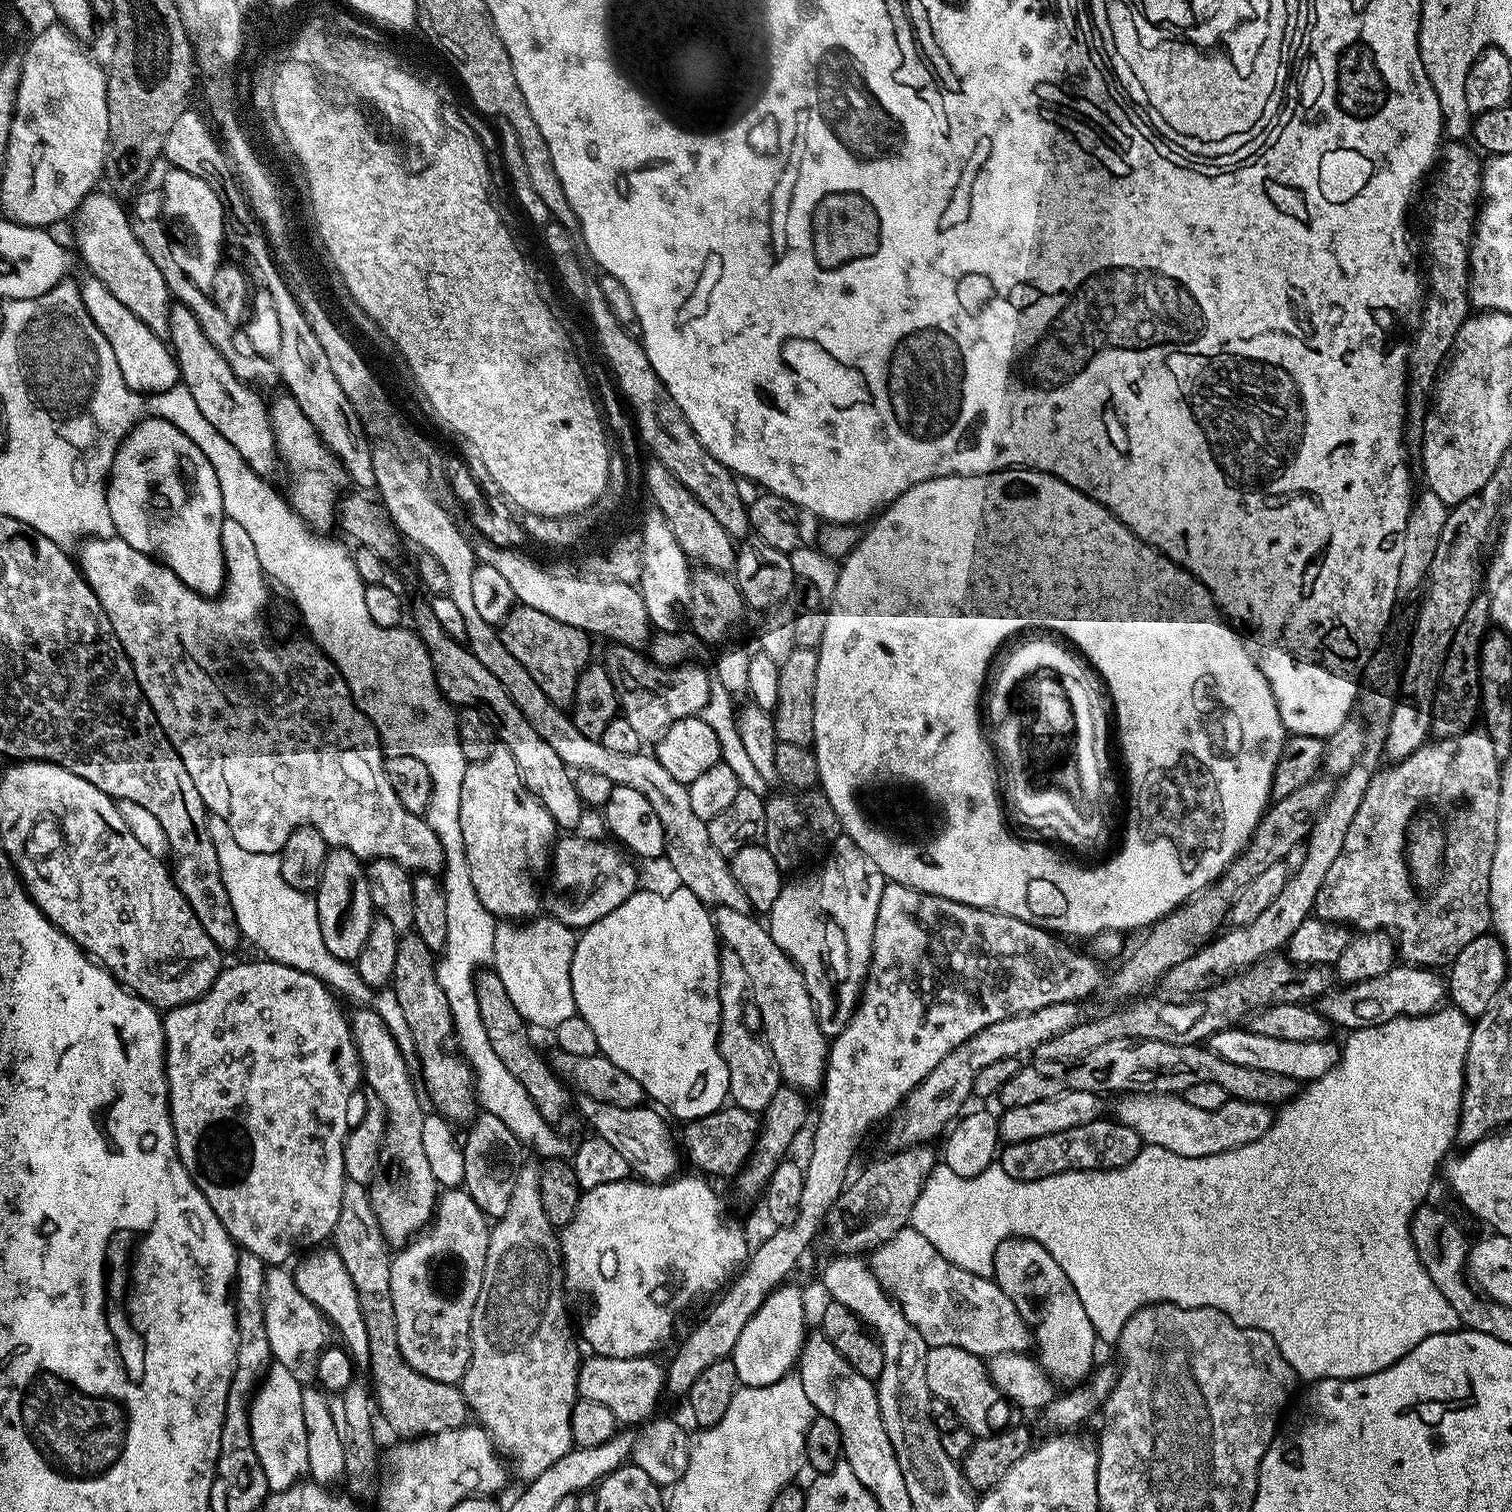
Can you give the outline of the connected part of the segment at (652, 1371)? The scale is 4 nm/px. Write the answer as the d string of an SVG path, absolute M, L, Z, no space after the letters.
M589 1355L581 1363L576 1387L579 1399L598 1402L614 1413L617 1425L636 1426L651 1421L657 1415L660 1395L666 1392L666 1372L652 1361L651 1355L634 1358L610 1358L609 1356Z

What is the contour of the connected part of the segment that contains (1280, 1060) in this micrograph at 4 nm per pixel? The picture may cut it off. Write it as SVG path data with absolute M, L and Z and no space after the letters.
M1237 1026L1215 1032L1209 1036L1206 1044L1218 1058L1234 1062L1234 1066L1254 1066L1254 1070L1270 1070L1270 1074L1286 1074L1301 1082L1311 1082L1322 1078L1336 1067L1341 1059L1339 1047L1332 1045L1331 1039L1318 1042L1282 1042L1282 1038L1266 1038L1262 1034L1249 1032L1247 1027Z

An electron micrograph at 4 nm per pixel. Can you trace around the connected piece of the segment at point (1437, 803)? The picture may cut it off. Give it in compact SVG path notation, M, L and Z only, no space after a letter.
M1469 730L1457 736L1429 739L1428 743L1418 750L1414 750L1414 754L1410 754L1410 758L1395 761L1391 766L1385 767L1383 769L1382 800L1380 800L1382 812L1378 816L1374 832L1364 840L1362 840L1362 830L1356 836L1346 834L1346 842L1342 842L1342 854L1338 854L1338 858L1334 858L1334 866L1330 866L1330 870L1326 870L1326 882L1322 882L1316 895L1315 915L1319 919L1328 920L1331 924L1351 926L1361 933L1380 929L1391 933L1395 939L1399 959L1409 965L1433 970L1440 970L1445 966L1452 965L1458 958L1458 954L1462 954L1464 947L1470 946L1470 942L1474 942L1474 938L1485 935L1492 927L1490 866L1494 859L1494 842L1498 842L1498 782L1500 781L1501 763L1502 761L1494 754L1494 742L1490 742L1488 733L1483 730Z

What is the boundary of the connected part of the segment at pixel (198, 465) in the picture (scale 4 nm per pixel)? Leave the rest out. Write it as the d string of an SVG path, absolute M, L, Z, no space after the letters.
M148 416L139 424L134 424L132 431L121 440L116 457L112 459L106 491L110 518L119 539L174 570L180 581L200 596L213 597L220 594L226 583L220 541L222 522L226 518L222 506L222 490L218 490L218 474L214 466L210 466L206 454L202 454L202 450L198 450L198 446L194 446L194 442L190 442L190 438L186 438L178 426L156 416Z

